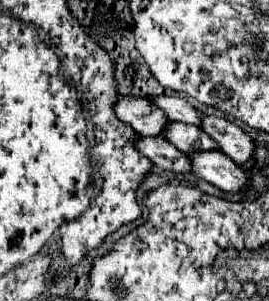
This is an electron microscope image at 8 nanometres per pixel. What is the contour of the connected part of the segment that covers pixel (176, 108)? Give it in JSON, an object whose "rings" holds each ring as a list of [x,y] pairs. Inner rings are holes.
{"rings":[[[157,96],[157,98],[151,98],[151,100],[167,114],[169,120],[201,126],[199,112],[187,100],[183,100],[179,96]]]}

